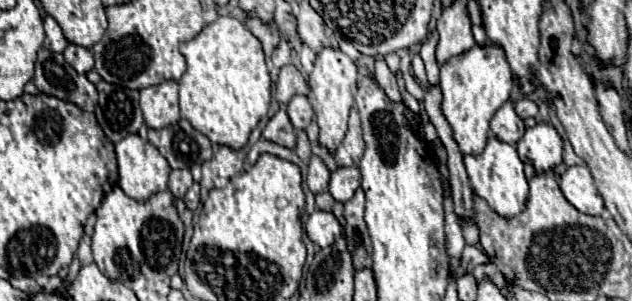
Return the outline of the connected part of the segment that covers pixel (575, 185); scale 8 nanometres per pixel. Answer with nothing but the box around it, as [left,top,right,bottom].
[560,166,604,216]

